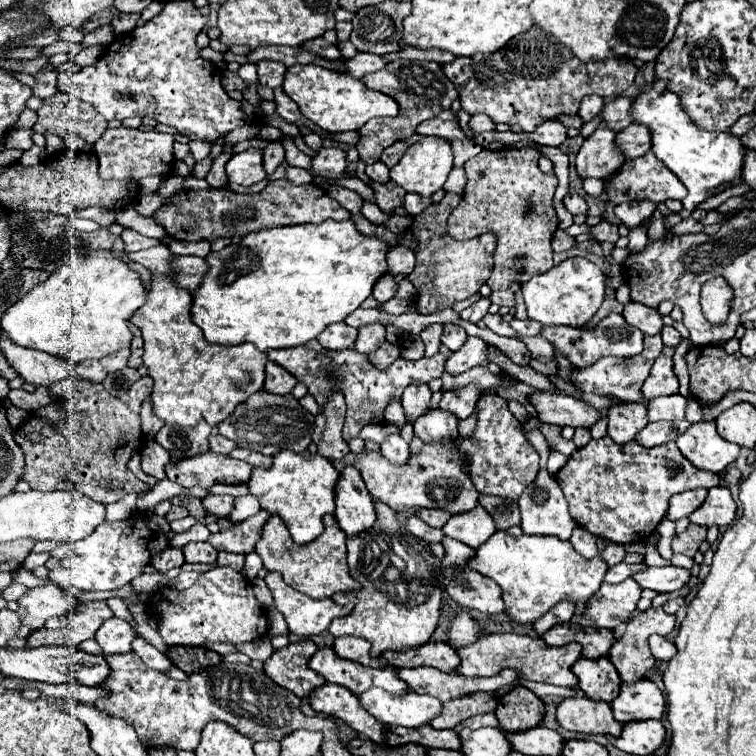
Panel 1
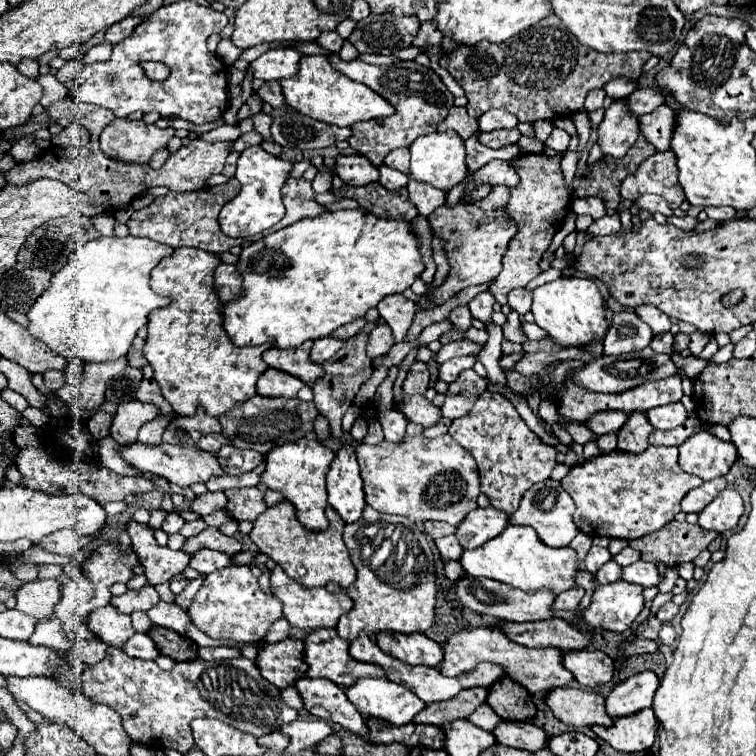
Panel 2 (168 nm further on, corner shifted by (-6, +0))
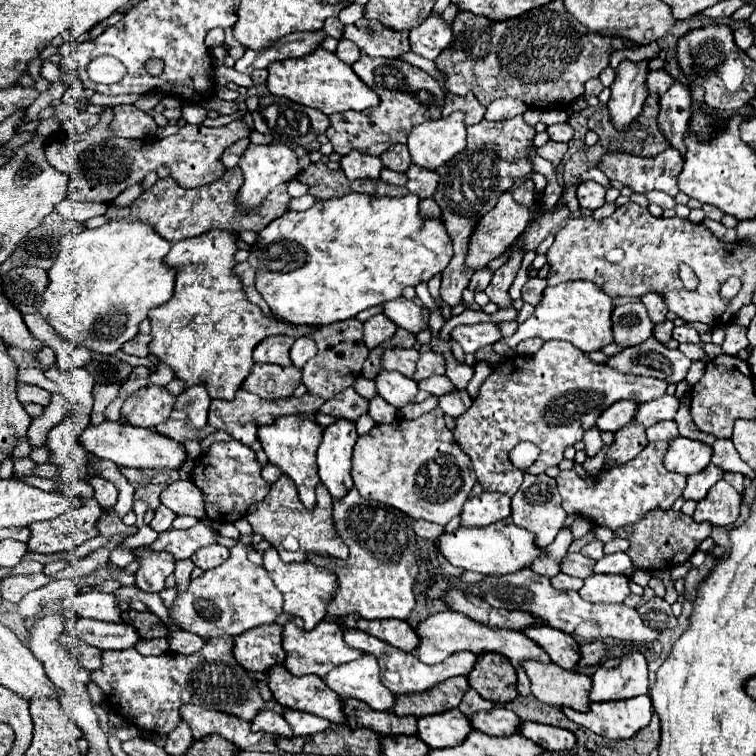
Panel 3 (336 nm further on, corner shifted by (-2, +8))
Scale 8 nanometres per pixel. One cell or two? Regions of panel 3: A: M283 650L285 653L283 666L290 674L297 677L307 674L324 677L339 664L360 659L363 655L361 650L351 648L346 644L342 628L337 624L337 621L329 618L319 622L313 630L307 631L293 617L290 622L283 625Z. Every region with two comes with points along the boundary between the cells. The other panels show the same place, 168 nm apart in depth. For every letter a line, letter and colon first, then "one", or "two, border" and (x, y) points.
A: one

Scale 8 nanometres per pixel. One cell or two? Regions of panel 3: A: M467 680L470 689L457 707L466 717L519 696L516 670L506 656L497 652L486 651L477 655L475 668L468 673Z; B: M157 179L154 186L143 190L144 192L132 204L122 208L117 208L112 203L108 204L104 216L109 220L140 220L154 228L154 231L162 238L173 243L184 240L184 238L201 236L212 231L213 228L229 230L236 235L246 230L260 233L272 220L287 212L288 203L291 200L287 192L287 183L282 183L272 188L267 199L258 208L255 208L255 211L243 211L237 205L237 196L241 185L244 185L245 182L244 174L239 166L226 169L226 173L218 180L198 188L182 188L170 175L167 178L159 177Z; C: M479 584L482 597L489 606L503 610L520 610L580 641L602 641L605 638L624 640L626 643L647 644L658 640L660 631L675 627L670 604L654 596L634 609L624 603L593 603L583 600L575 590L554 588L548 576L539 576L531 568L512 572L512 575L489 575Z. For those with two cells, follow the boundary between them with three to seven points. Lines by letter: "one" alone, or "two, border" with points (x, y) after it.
A: two, border (470, 689), (475, 689), (494, 705)
B: one
C: two, border (635, 609), (643, 623), (659, 631)

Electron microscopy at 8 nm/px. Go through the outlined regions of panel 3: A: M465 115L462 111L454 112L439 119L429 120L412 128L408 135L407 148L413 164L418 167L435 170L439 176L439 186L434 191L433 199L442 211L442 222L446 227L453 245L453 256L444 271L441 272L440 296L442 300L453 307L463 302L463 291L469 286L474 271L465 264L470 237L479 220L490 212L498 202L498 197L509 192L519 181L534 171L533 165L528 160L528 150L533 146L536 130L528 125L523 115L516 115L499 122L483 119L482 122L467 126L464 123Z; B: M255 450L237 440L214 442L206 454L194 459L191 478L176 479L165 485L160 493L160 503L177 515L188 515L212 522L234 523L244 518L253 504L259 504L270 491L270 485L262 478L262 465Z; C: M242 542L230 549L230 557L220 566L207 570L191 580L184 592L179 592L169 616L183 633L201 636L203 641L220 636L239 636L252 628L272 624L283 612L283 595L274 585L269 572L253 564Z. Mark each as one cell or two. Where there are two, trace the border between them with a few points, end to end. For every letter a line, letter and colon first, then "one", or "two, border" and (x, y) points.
A: two, border (467, 126), (466, 142), (463, 149), (442, 163), (436, 170)
B: two, border (190, 479), (203, 494), (205, 518)
C: one

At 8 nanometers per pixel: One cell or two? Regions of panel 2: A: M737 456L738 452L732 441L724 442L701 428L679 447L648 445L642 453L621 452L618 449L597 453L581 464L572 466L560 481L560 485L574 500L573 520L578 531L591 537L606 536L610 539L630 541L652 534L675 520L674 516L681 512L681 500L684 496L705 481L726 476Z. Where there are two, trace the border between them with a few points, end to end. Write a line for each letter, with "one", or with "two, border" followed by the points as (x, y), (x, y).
A: two, border (679, 447), (677, 457), (679, 465), (685, 471), (697, 475), (704, 481)

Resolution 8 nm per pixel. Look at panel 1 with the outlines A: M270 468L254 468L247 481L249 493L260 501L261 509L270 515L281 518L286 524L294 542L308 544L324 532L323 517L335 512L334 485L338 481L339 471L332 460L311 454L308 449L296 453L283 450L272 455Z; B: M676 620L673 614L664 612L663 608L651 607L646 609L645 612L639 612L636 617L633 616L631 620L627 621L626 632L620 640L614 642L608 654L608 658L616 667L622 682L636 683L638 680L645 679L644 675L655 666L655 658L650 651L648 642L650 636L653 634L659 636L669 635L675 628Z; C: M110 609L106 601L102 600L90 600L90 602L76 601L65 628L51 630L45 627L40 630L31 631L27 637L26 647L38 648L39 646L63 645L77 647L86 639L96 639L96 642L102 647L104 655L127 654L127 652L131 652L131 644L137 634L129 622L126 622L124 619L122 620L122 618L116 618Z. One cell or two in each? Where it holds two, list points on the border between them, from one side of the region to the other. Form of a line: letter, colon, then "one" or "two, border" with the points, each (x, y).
A: one
B: one
C: two, border (114, 617), (106, 619), (97, 628), (93, 638)

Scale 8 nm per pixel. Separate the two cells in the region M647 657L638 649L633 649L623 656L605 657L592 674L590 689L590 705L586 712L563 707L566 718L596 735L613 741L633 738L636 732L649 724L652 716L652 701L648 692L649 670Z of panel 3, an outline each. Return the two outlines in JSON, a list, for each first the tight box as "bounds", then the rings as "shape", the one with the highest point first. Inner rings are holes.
[{"bounds":[590,649,648,702],"shape":[[[638,649],[623,656],[605,657],[592,674],[590,702],[627,700],[648,692],[647,657]]]},{"bounds":[563,695,652,741],"shape":[[[648,695],[627,700],[590,702],[586,712],[563,707],[563,714],[572,723],[613,741],[633,738],[636,732],[649,724],[652,701]]]}]

